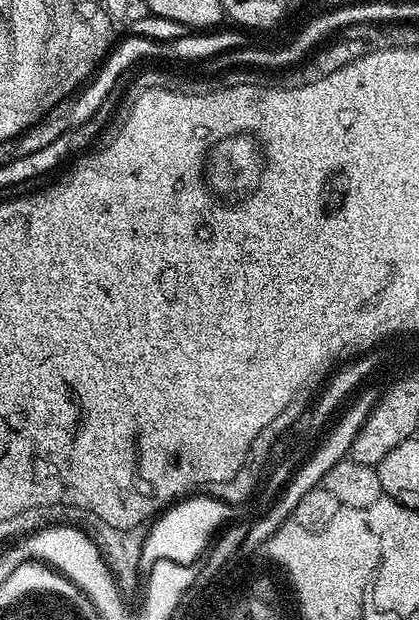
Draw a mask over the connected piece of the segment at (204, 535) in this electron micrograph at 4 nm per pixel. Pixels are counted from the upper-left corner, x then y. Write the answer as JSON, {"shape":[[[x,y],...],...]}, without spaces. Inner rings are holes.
{"shape":[[[196,494],[171,505],[152,523],[147,538],[144,540],[142,562],[139,569],[148,572],[156,562],[172,560],[172,562],[193,565],[207,551],[213,538],[219,533],[220,526],[225,527],[234,519],[236,512],[233,505],[203,494]]]}

